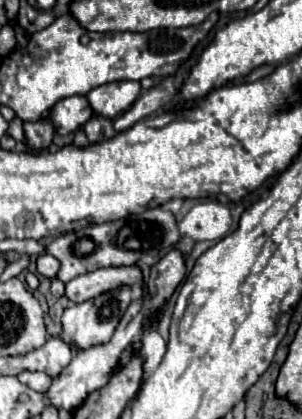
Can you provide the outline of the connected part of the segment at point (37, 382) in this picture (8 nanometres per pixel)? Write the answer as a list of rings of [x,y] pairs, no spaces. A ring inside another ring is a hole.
[[[34,372],[34,374],[32,374],[32,384],[28,384],[28,386],[30,386],[32,390],[44,394],[44,392],[48,392],[50,384],[52,384],[52,378],[50,378],[50,376],[40,374],[40,372]]]

